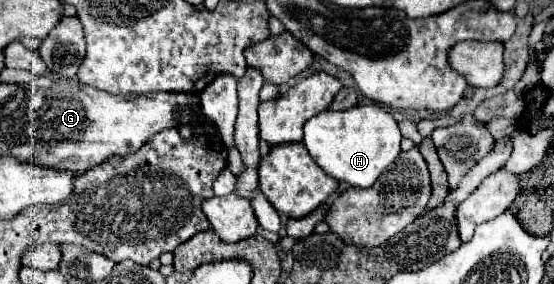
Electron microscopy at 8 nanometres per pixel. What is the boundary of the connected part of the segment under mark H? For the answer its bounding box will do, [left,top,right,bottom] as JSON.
[303,104,401,186]

